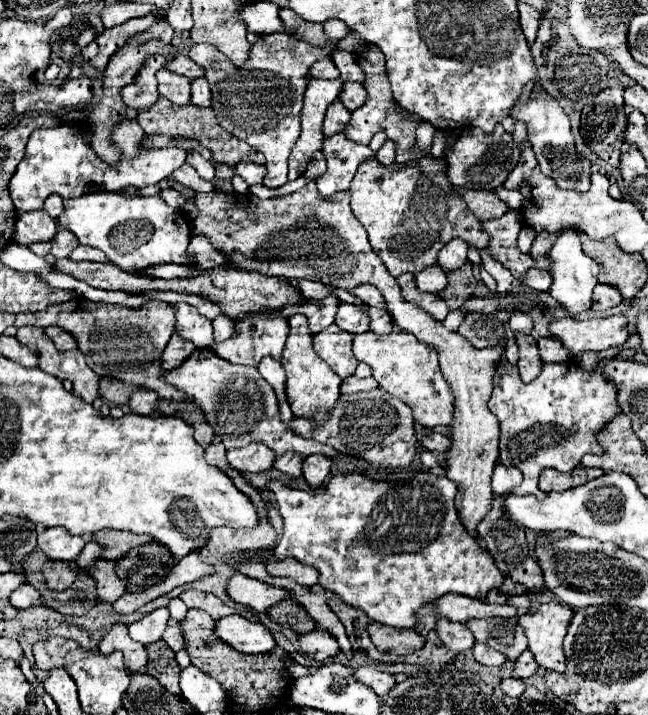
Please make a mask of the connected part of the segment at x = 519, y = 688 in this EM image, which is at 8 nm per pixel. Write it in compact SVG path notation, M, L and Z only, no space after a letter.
M503 678L501 680L501 690L507 694L507 696L515 696L519 698L525 690L525 682L519 680L519 678Z

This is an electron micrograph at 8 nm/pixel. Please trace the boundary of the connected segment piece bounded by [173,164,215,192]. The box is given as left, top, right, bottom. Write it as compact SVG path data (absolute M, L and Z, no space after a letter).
M183 164L179 170L175 170L175 172L173 172L173 180L181 182L183 186L191 188L193 192L213 192L213 188L215 188L211 182L203 180L203 178L195 172L195 168L191 168L189 164Z

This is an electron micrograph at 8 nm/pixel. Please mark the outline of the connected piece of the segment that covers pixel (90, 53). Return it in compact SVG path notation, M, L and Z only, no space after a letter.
M139 16L135 20L129 20L127 24L121 24L121 26L115 26L111 30L105 30L91 44L87 44L81 50L81 54L95 68L105 68L107 62L109 62L109 58L119 48L123 48L127 44L129 36L145 32L147 28L151 28L157 22L159 22L159 16Z

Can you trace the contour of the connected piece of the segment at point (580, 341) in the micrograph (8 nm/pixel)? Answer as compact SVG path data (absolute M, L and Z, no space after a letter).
M607 316L591 320L559 318L549 324L549 332L573 354L601 352L611 346L621 346L629 338L625 316Z

